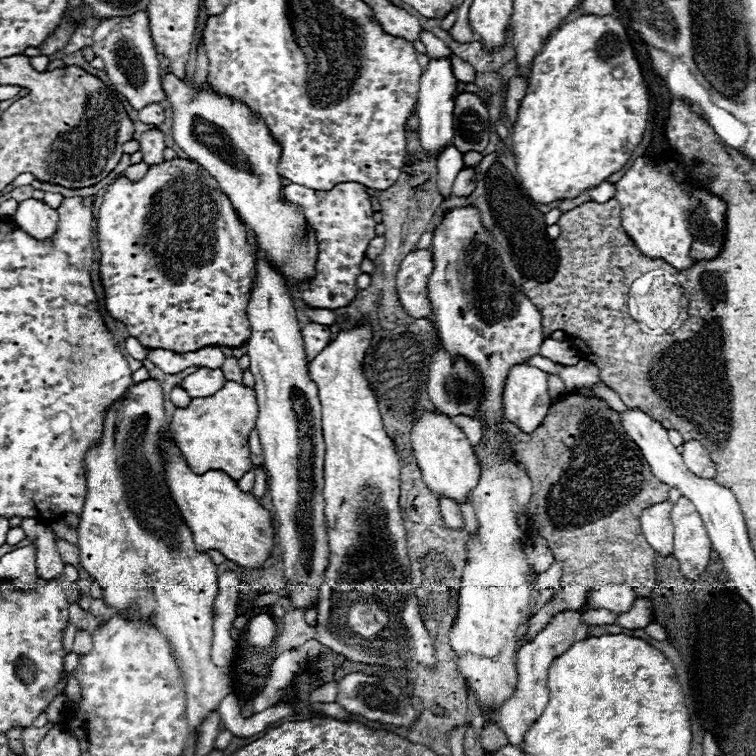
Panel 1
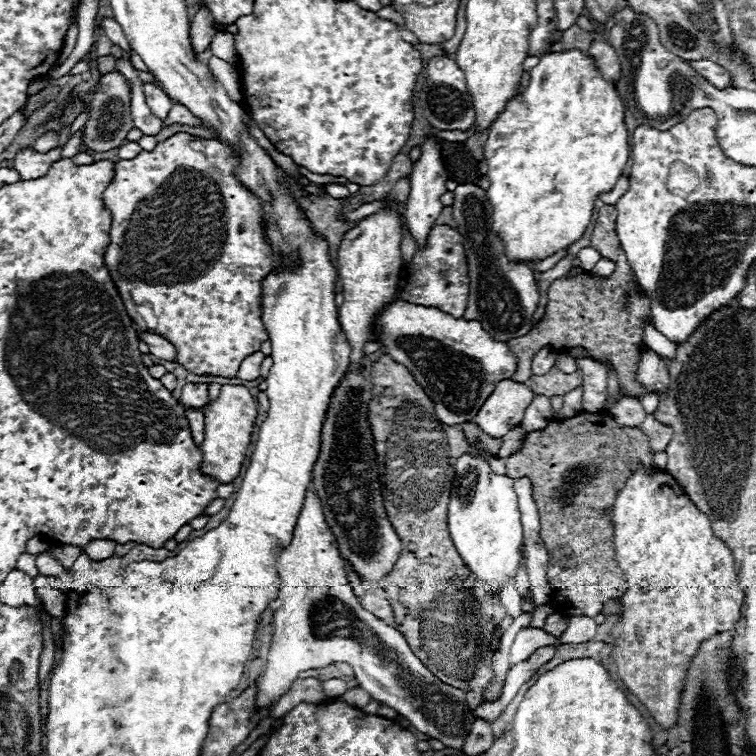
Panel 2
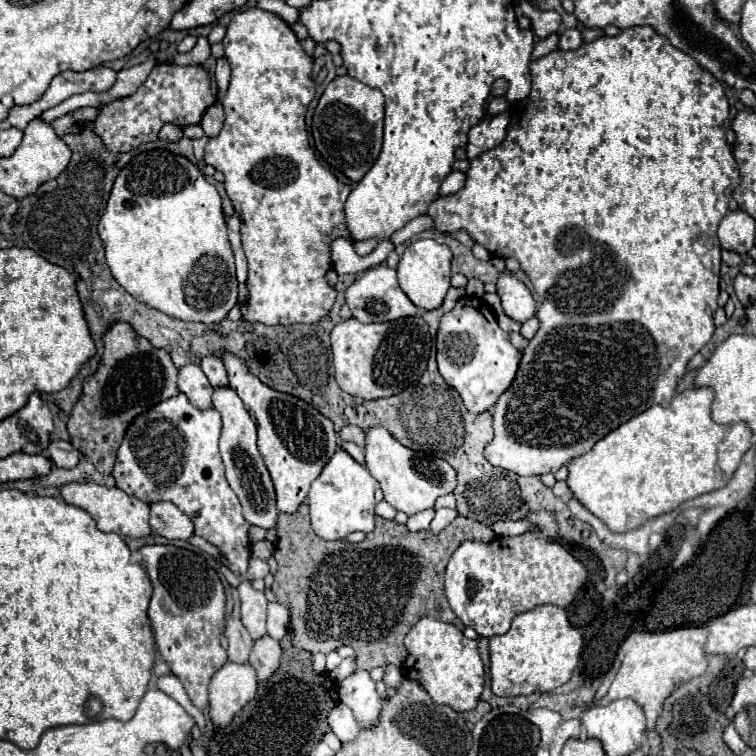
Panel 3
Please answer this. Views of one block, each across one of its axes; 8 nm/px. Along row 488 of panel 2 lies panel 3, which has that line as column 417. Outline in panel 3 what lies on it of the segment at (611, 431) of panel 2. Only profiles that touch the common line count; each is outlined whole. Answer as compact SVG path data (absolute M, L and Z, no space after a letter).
M300 504L296 514L278 516L278 544L274 558L278 562L278 574L274 576L272 592L278 602L290 610L292 624L292 644L308 652L332 652L342 644L348 644L356 650L356 664L360 670L372 670L376 666L402 666L408 656L402 640L406 632L426 614L432 614L436 620L458 624L456 614L452 612L446 594L444 594L444 570L454 554L454 550L466 540L490 542L496 538L492 528L464 516L456 516L454 522L440 534L410 532L406 526L396 524L394 520L376 518L376 530L366 536L364 542L352 544L346 540L322 540L314 534L308 518L308 506Z

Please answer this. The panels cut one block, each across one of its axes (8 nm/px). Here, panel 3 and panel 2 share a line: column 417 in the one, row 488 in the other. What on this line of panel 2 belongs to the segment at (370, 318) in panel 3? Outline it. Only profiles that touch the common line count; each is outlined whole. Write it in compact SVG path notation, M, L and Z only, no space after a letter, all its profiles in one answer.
M308 486L292 542L276 556L280 578L278 610L272 616L272 642L266 670L258 682L258 706L276 704L290 688L298 672L322 668L332 662L348 662L362 688L376 700L408 718L412 726L450 748L462 748L476 716L468 708L466 694L440 682L410 650L406 638L380 618L362 608L346 578L344 560L324 520L320 500Z

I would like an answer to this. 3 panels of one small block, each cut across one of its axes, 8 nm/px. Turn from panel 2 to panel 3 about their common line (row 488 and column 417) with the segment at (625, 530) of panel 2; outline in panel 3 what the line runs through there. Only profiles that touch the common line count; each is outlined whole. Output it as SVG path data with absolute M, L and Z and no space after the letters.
M420 618L404 638L408 658L402 674L418 682L434 702L446 704L456 712L474 710L484 690L484 664L478 654L478 642L468 640L456 626L436 618Z

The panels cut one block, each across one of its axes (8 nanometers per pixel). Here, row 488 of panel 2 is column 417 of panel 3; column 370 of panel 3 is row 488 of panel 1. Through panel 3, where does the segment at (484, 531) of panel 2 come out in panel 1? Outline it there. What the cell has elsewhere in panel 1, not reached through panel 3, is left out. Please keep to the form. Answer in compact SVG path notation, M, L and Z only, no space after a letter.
M440 412L424 414L412 430L412 448L422 470L422 478L436 496L446 496L454 502L470 500L470 492L478 486L480 480L480 464L460 426Z

